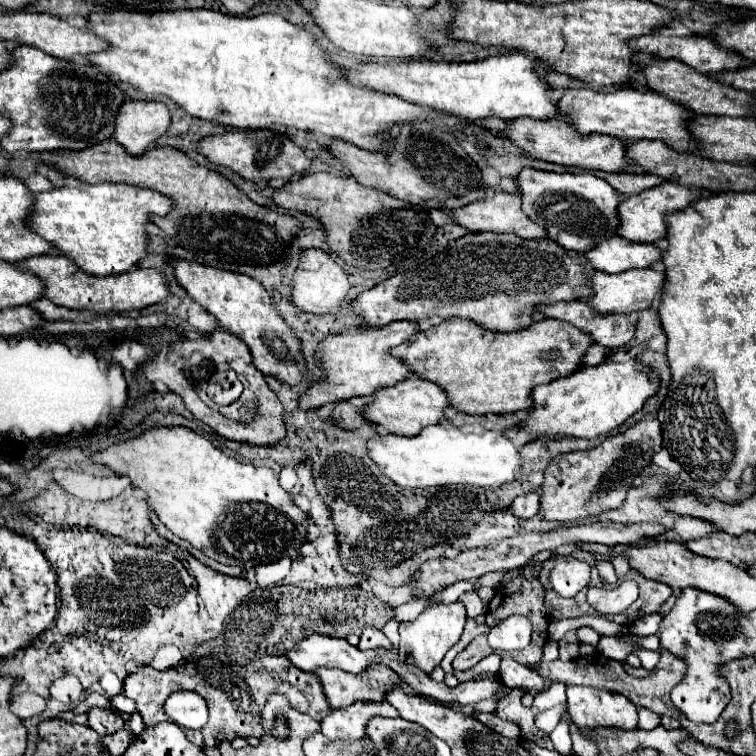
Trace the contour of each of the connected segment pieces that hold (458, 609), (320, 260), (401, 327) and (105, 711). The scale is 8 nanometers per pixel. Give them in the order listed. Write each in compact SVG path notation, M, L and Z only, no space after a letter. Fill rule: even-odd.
M460 602L436 604L426 608L416 620L400 624L400 648L398 648L400 658L430 674L442 662L446 652L460 640L464 622L466 622L466 610L464 604Z
M308 250L300 258L300 266L294 274L294 288L292 298L300 310L314 312L314 314L332 314L340 316L340 304L346 300L350 292L348 274L340 268L340 264L324 250Z
M404 320L404 322L392 322L382 328L372 328L360 334L332 334L324 338L318 350L320 350L320 366L326 372L326 380L312 386L300 398L300 408L304 410L320 408L336 400L348 400L352 396L370 396L378 388L388 388L392 384L398 384L400 380L406 380L408 376L414 376L414 370L404 366L402 360L392 356L388 350L408 342L418 330L420 330L418 322Z
M90 708L86 714L88 714L88 726L94 728L98 734L118 732L124 724L122 716L110 708ZM92 722L94 722L94 726L92 726Z

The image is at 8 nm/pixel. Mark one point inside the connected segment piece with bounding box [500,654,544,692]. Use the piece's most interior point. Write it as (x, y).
(512, 673)

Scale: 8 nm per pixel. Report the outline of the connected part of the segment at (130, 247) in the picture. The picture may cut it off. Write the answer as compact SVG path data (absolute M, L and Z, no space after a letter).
M78 184L36 194L30 224L62 254L70 256L92 276L110 276L132 270L148 252L146 226L152 216L168 216L172 200L156 190L126 184Z

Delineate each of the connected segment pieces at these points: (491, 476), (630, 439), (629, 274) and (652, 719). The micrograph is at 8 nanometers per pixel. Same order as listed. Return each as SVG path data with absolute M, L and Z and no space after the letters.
M430 426L418 436L374 436L368 440L370 458L382 468L382 472L402 488L428 488L428 486L450 486L450 484L472 484L482 488L496 488L512 482L522 468L520 446L508 436L478 430L468 432L458 426Z
M648 414L644 420L636 422L626 432L606 438L592 450L570 452L554 458L554 462L544 472L544 484L540 486L542 516L546 520L568 524L620 508L626 500L628 488L634 486L634 478L650 464L652 456L660 448L660 422L656 420L656 414Z
M644 268L644 270L626 270L620 274L606 274L606 272L596 272L592 276L592 288L594 296L588 300L594 310L604 312L604 314L636 314L646 308L650 308L652 300L660 300L662 290L666 284L666 272Z
M638 708L638 728L643 730L652 730L656 726L660 726L660 716L654 714L652 710L647 708Z

